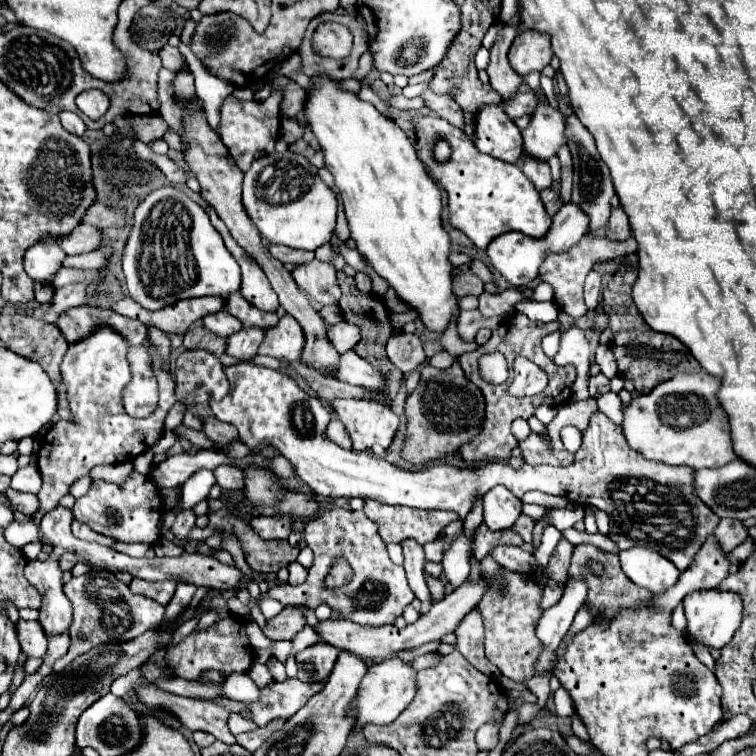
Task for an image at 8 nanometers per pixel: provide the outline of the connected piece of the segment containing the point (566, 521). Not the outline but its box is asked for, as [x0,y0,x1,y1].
[544,504,584,532]

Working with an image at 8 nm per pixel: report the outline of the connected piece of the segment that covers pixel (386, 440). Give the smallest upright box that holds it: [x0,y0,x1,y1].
[332,400,400,452]

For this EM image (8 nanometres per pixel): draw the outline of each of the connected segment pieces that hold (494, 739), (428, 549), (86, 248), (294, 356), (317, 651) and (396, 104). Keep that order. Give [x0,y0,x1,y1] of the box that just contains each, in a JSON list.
[[476,722,498,750],[423,540,444,562],[58,224,104,254],[258,314,304,362],[296,642,338,682],[390,94,424,110]]

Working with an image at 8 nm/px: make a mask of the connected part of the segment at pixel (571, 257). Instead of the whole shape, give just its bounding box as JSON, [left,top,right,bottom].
[540,232,638,316]

